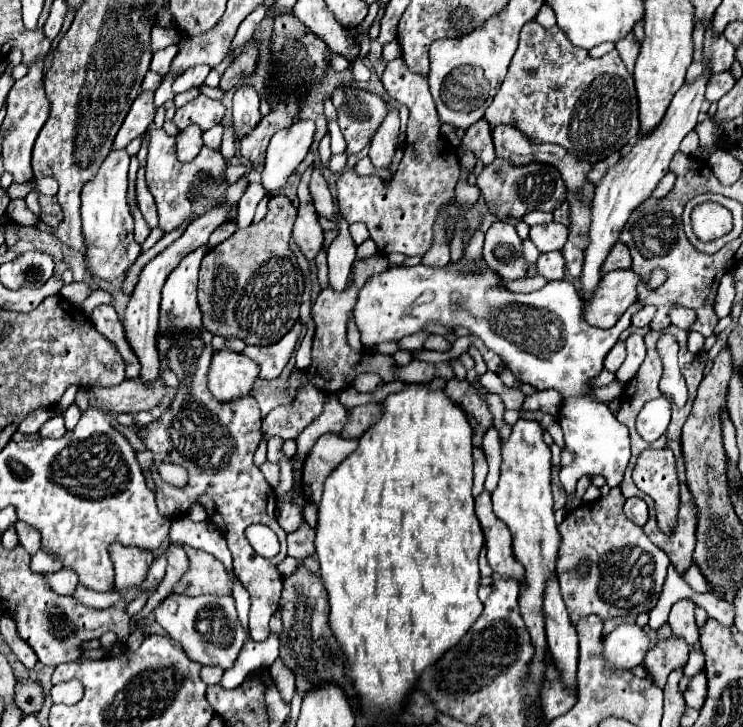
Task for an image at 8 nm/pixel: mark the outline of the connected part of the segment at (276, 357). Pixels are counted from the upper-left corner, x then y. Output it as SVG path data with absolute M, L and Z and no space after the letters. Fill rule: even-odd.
M295 321L291 331L281 341L269 345L269 347L245 347L243 355L253 359L261 367L263 379L275 379L285 369L295 345L301 337L301 327L303 327L301 321Z

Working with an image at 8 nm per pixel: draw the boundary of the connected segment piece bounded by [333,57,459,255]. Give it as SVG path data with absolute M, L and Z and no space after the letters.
M397 57L395 61L387 63L381 75L381 83L393 101L409 109L407 141L399 169L389 187L385 187L381 179L373 179L373 175L359 177L355 171L343 171L337 177L333 191L339 199L343 217L349 223L365 223L379 253L423 255L433 241L433 221L437 217L437 209L449 205L451 217L455 219L455 185L459 179L459 157L443 155L443 137L439 131L441 121L429 93L427 77L411 73L405 61Z

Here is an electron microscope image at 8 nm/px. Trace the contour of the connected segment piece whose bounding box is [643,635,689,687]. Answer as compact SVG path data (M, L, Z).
M671 635L655 643L655 647L643 659L643 665L649 671L651 679L659 687L663 687L667 681L667 675L673 669L683 667L687 663L687 657L689 657L689 645L683 641L683 637Z

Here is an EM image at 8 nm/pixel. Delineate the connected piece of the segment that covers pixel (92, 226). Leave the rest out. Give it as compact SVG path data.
M111 151L95 179L89 181L81 193L81 225L87 247L83 263L89 273L103 281L113 281L125 275L141 253L141 247L133 237L133 217L127 205L127 169L127 151Z

